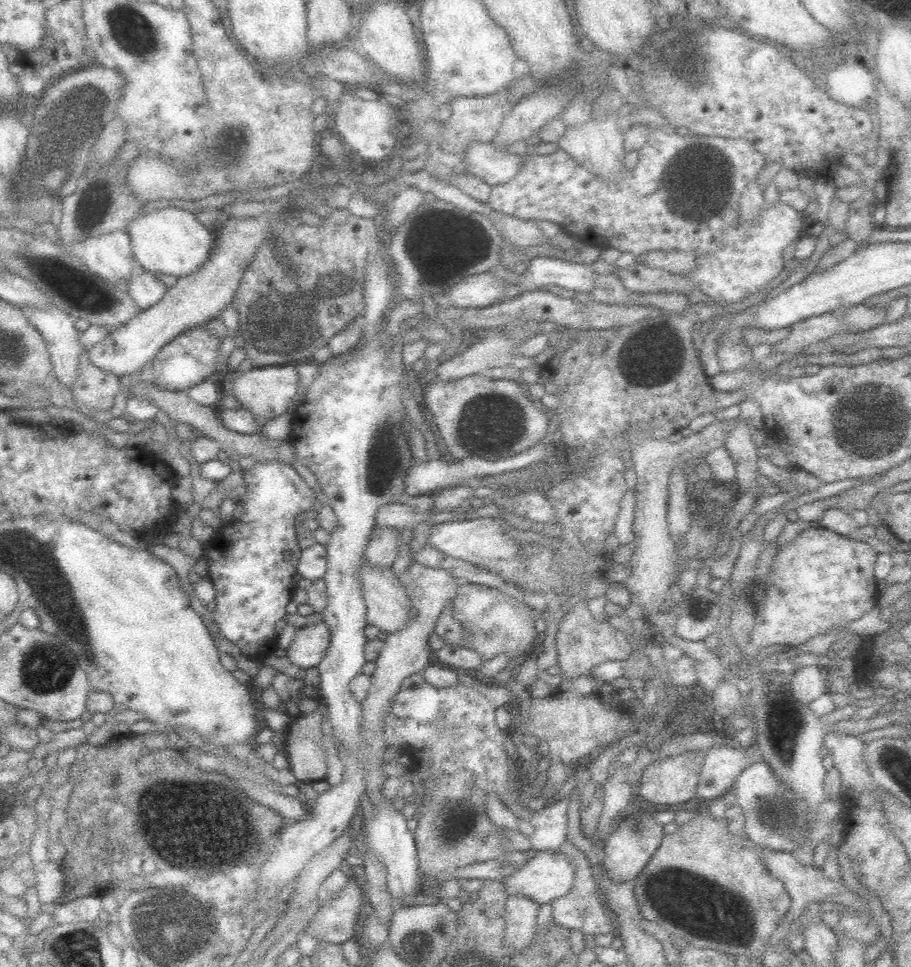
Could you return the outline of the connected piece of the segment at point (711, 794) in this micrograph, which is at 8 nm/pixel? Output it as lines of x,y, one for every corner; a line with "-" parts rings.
730,742
706,751
696,785
696,800
714,800
730,793
742,770
751,764
750,757
750,749
733,748

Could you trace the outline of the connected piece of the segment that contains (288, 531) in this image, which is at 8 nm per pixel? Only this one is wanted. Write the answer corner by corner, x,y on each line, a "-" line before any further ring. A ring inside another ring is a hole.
268,460
268,462
254,461
250,470
237,474
244,485
246,494
240,498
244,512
239,519
230,519
222,528
216,530
210,542
204,544
207,557
210,581
214,584
216,610
210,611
211,620
218,626
219,634
234,643
238,648
250,656
273,654
277,649
278,633
276,622
284,620
286,605
294,592
293,578
297,576
297,566
301,558
300,548
296,538
296,524
299,517
313,514
317,508
316,491
290,464
283,461
-
284,552
290,556
284,558

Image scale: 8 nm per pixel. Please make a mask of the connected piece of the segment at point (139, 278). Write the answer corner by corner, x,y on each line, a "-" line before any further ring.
142,272
134,274
126,286
130,299
140,311
160,302
169,290
154,274
144,276

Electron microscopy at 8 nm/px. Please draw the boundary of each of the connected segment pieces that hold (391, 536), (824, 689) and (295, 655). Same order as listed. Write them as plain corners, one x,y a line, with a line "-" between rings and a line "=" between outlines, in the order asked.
376,524
366,546
366,561
378,568
390,568
399,554
399,533
396,528
=
824,665
797,667
789,673
791,693
806,704
828,693
827,671
=
324,621
297,628
286,649
287,658
300,668
314,668
320,664
329,647
331,634

